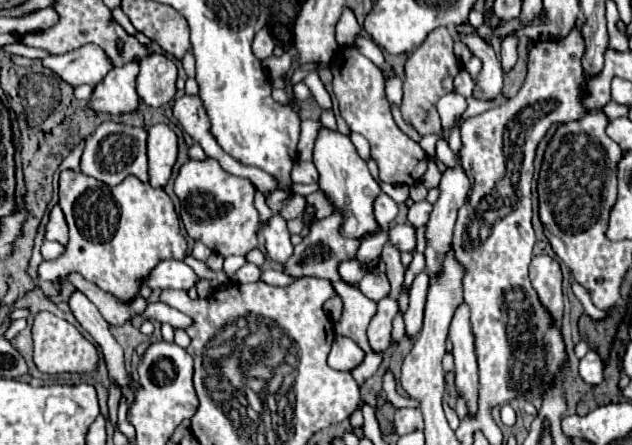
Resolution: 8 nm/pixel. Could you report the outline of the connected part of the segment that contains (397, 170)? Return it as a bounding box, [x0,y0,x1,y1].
[330,45,428,187]

